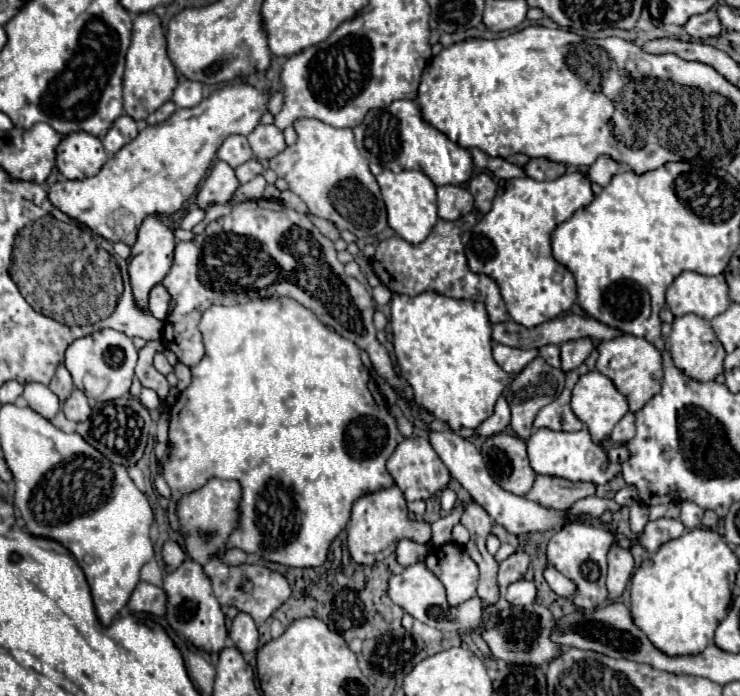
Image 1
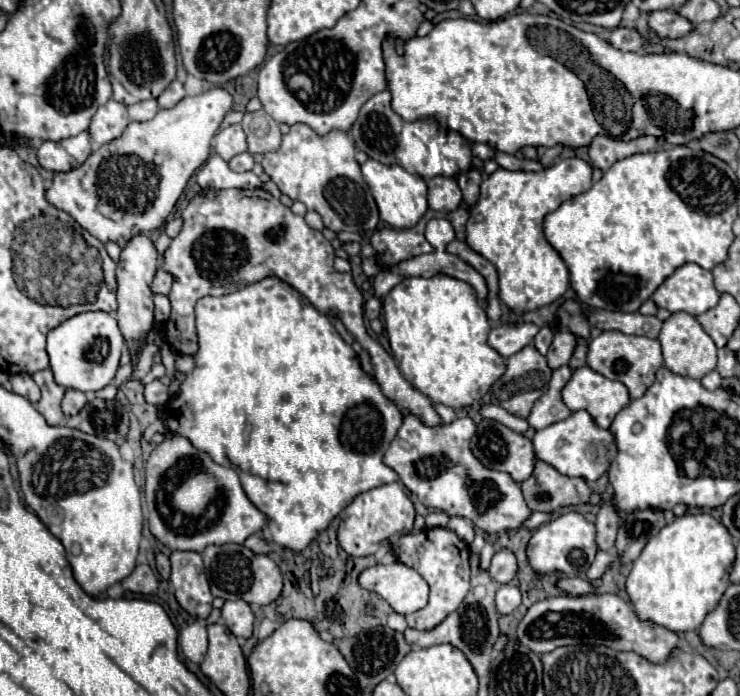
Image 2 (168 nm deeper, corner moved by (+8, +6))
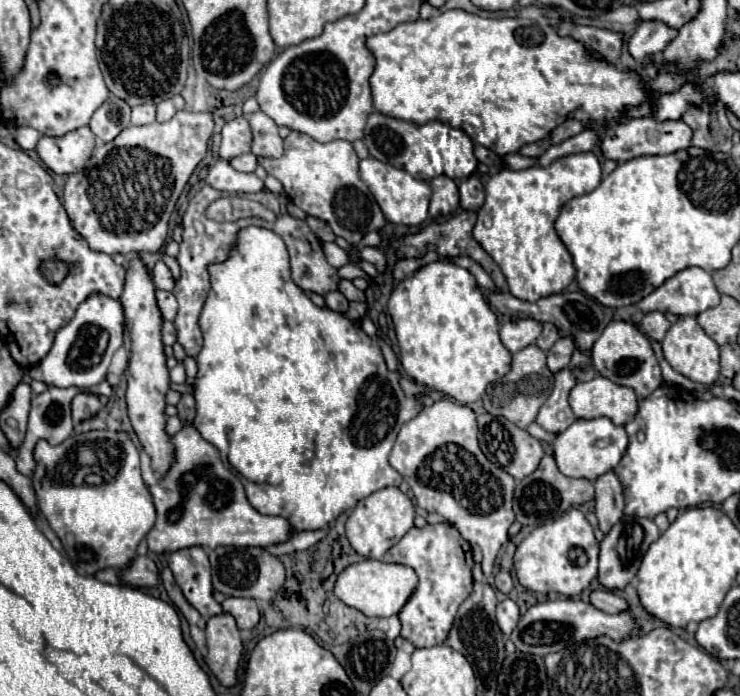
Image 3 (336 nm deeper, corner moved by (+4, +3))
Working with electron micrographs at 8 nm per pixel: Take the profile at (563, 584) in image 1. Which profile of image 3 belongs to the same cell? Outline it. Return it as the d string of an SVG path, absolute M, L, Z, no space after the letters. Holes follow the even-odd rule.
M606 589L592 591L590 603L592 603L596 609L604 611L604 613L624 613L624 609L630 611L628 603L626 603L622 597L618 597L618 595L612 593L612 591L606 591Z

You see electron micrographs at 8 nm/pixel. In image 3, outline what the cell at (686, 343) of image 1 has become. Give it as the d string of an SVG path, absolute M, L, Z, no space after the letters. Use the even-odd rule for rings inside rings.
M682 317L678 319L666 333L662 341L662 351L666 361L672 365L674 371L680 375L702 383L702 385L712 385L720 377L720 351L719 346L714 339L710 339L704 329L698 325L694 317Z

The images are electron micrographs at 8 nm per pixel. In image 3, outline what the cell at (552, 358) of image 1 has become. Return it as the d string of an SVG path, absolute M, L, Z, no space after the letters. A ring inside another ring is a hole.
M544 323L544 331L542 331L540 337L536 339L536 345L538 345L540 349L548 351L548 349L556 343L558 337L560 337L560 331L556 329L556 325L552 325L552 323Z

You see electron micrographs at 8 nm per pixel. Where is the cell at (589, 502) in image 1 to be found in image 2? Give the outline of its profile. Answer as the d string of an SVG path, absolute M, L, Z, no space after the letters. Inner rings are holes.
M408 414L384 454L384 464L390 466L406 490L418 496L428 508L444 510L450 516L462 516L488 534L520 528L530 516L518 484L504 472L484 468L470 450L470 438L476 432L472 418L456 418L452 424L428 428L418 416Z

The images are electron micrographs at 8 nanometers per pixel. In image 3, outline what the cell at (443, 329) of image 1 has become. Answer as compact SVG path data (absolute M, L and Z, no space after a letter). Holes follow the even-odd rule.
M450 261L428 263L420 267L412 277L402 279L388 299L388 313L394 321L402 367L418 385L436 389L446 397L468 405L478 401L486 387L504 377L504 373L510 369L512 353L502 345L498 337L496 313L490 309L474 275Z

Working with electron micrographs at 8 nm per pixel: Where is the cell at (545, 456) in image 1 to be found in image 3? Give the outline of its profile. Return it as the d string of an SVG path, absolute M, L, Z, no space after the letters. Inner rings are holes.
M608 417L598 419L576 419L566 431L558 433L554 441L554 457L558 463L558 469L568 477L584 477L584 479L596 479L608 471L612 471L618 461L622 459L624 451L628 447L628 435L624 427L612 425Z

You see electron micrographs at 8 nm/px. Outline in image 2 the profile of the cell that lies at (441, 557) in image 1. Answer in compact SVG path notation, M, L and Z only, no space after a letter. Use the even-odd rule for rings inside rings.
M426 528L422 532L424 534L420 534L418 542L416 542L416 534L406 534L392 546L396 550L398 562L418 570L418 574L430 586L430 600L428 600L426 608L418 610L414 614L408 614L406 622L410 628L430 630L430 628L438 626L450 612L454 612L462 604L462 600L470 588L470 564L468 564L470 546L448 528Z

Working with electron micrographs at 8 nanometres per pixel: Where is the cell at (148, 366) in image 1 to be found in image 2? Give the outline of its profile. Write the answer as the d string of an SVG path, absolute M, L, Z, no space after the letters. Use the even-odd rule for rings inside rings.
M154 380L152 384L146 384L146 388L144 388L144 398L146 398L148 404L160 406L160 404L168 402L170 394L168 394L168 388L166 388L160 380Z

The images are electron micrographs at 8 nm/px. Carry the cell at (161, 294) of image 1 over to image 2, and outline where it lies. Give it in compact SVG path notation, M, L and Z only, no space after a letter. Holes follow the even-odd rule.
M160 268L156 272L156 276L154 276L154 282L150 284L150 290L154 294L168 294L170 292L170 286L172 286L172 276Z

